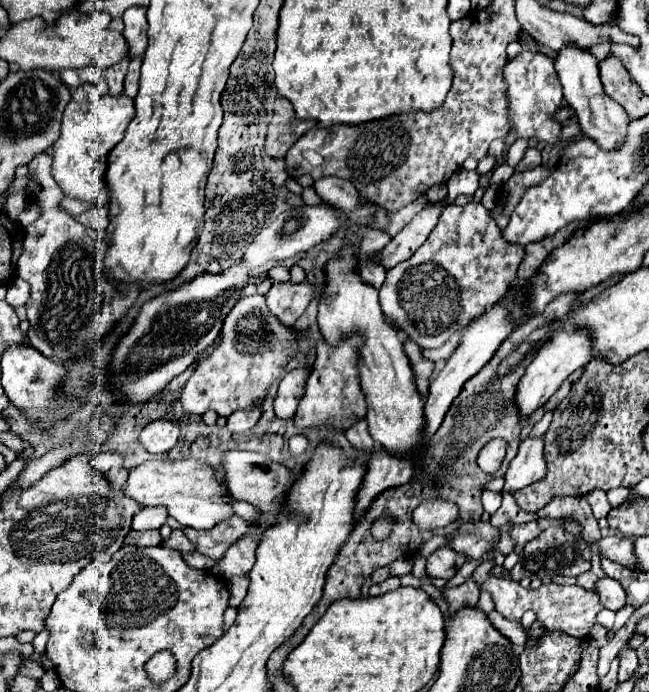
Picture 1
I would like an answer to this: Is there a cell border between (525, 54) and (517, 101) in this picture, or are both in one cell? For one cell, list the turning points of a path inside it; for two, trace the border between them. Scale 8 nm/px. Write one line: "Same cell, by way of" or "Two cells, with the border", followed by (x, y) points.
Same cell, by way of (519, 77), (521, 86), (522, 96), (519, 102)

